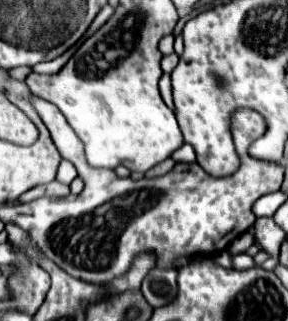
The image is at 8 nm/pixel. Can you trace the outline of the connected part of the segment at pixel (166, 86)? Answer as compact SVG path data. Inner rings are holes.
M167 73L161 77L161 81L159 81L159 87L161 87L161 97L163 97L165 105L174 111L174 102L173 99L171 99L171 79L169 79L169 75L167 75Z

